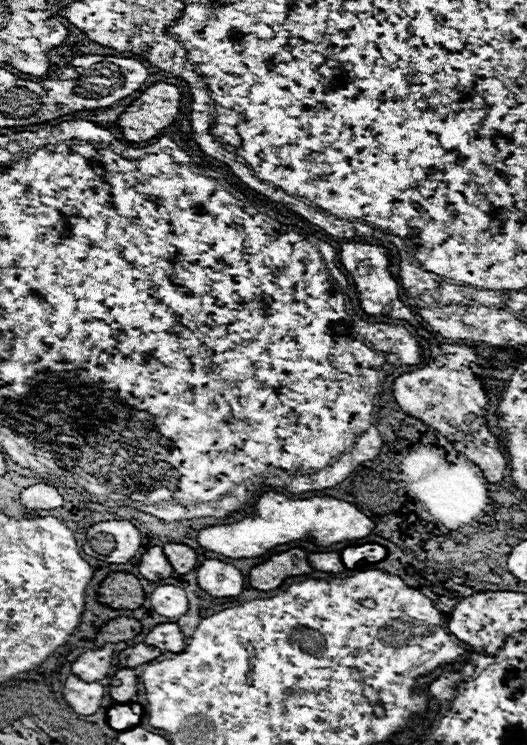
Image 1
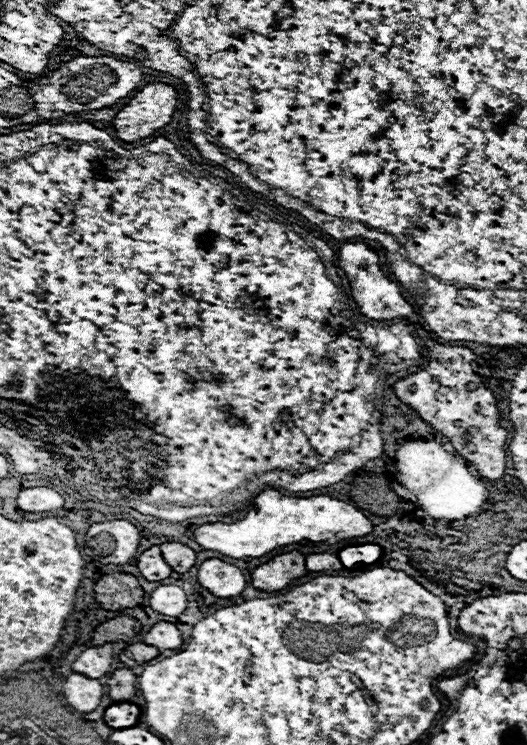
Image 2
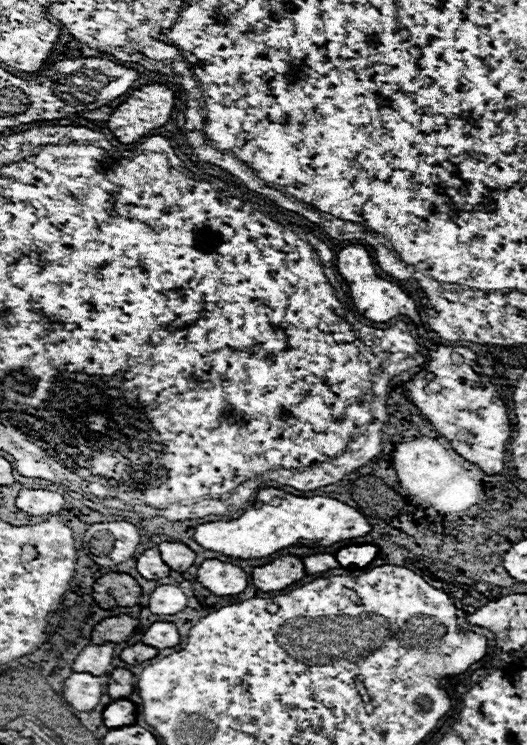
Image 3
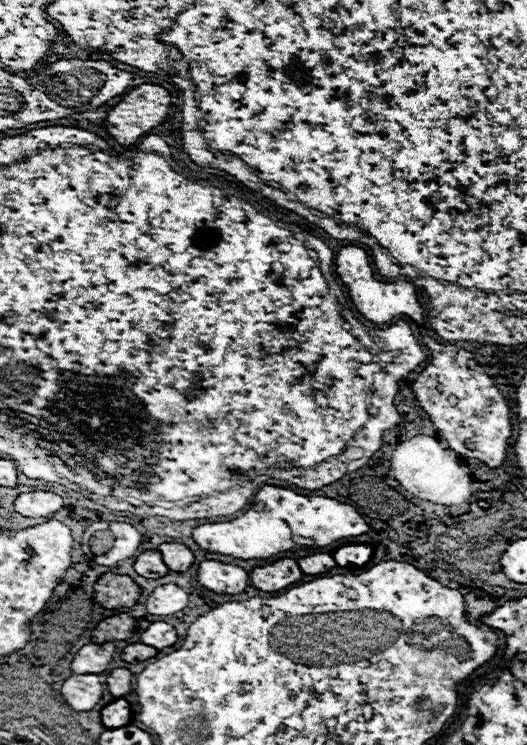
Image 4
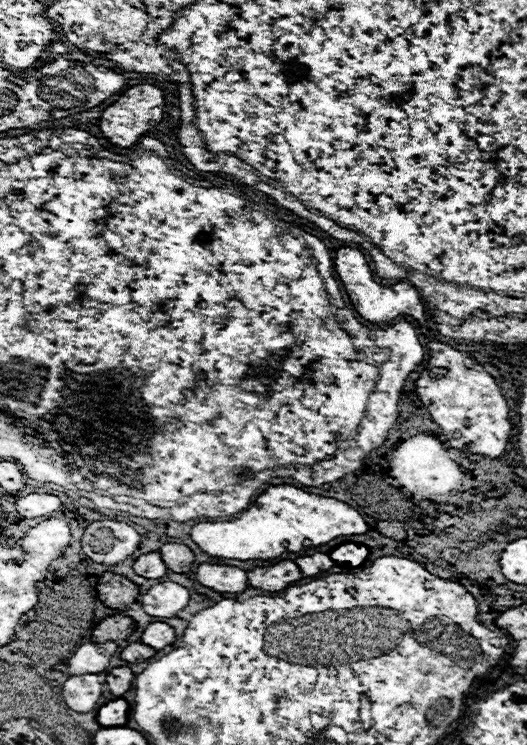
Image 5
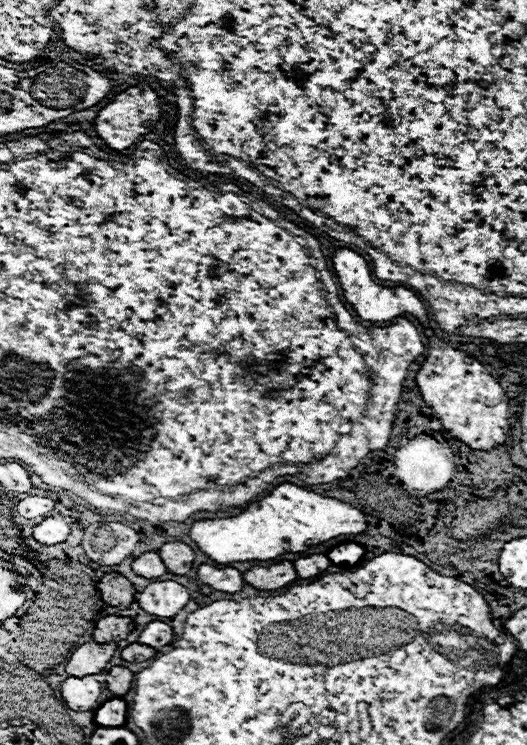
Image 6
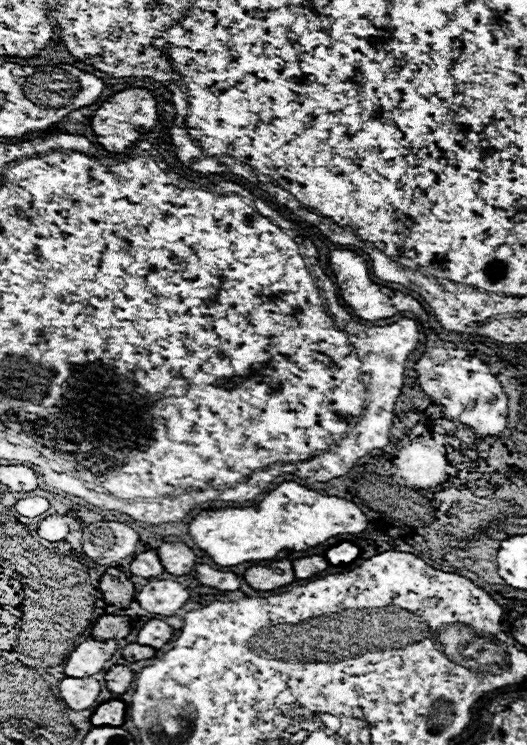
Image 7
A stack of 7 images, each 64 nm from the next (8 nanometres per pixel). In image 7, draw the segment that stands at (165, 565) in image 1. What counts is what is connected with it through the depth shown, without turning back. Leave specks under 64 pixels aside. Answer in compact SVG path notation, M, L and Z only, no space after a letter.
M146 550L142 554L138 554L132 564L130 564L130 570L134 576L142 576L142 578L152 578L152 576L158 576L164 572L164 566L158 558L158 554L154 550Z

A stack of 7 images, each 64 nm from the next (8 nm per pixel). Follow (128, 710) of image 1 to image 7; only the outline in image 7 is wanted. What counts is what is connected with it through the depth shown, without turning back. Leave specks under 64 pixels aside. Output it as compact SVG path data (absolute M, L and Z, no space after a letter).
M108 700L94 710L92 726L122 726L124 716L126 716L126 704L122 700Z

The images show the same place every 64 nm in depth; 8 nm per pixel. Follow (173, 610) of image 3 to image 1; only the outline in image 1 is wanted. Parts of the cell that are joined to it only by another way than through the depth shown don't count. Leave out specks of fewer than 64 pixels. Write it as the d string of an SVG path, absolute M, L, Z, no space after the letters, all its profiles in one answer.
M172 584L158 586L150 594L150 602L152 602L154 612L158 612L160 616L166 616L166 618L180 618L184 612L188 612L186 592Z

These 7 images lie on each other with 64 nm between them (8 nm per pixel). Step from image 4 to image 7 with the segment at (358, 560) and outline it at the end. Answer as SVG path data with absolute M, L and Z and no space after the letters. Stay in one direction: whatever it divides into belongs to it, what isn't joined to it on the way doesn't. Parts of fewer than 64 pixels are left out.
M342 542L342 544L338 544L338 546L334 546L334 548L330 548L330 550L326 552L326 560L328 560L330 564L334 564L334 566L350 564L350 562L354 562L358 556L360 556L360 548L358 548L356 544L352 544L352 542Z

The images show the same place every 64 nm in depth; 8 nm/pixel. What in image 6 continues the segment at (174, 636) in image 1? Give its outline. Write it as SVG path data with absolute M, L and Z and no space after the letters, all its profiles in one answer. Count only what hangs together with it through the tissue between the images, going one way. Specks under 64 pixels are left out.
M150 622L144 630L142 630L142 634L140 634L140 638L138 638L138 642L140 644L148 644L148 646L152 646L152 648L162 648L162 646L166 646L166 644L170 644L174 640L174 630L172 630L172 626L168 626L166 622Z

